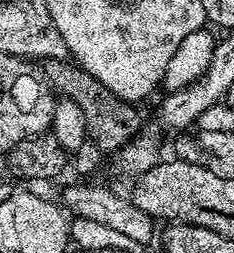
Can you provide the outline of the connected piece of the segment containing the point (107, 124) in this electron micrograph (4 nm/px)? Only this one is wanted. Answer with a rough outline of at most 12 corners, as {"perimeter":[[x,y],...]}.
{"perimeter":[[47,61],[53,93],[74,101],[88,140],[119,152],[142,121],[85,68]]}

